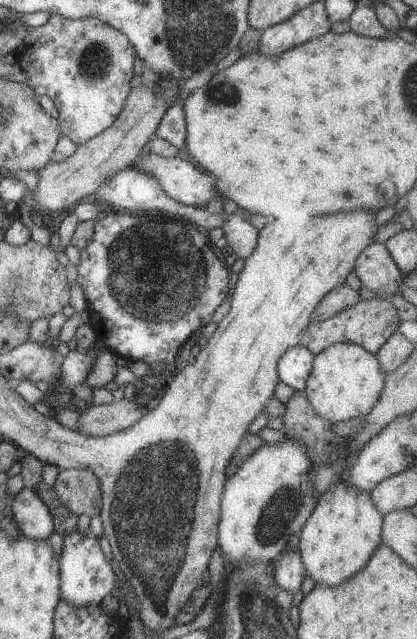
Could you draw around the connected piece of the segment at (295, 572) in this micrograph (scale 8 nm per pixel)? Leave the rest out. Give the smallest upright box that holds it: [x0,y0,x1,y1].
[274,549,305,593]

